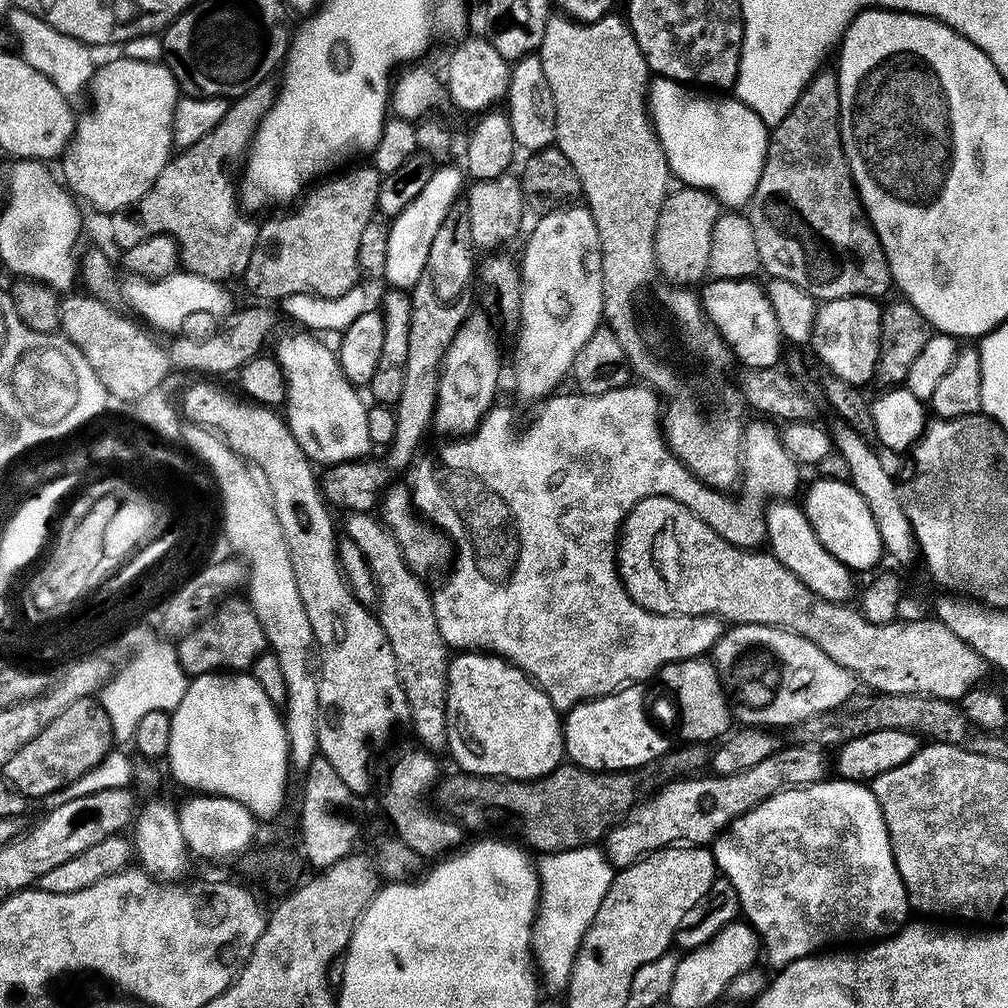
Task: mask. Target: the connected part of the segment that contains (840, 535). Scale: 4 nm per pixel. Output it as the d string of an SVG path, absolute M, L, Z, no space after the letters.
M816 478L802 499L802 507L814 534L818 534L818 542L822 542L822 546L826 546L826 550L830 550L830 554L853 573L859 574L874 567L880 556L885 555L874 514L870 514L870 506L866 506L862 494L858 494L851 483Z

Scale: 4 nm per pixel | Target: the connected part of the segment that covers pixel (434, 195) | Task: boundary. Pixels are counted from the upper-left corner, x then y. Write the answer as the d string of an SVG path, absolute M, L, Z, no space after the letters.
M437 167L418 196L391 221L382 276L392 283L389 285L393 289L410 290L418 282L418 277L422 275L422 266L426 266L426 254L430 254L430 242L434 242L434 234L438 234L438 226L446 222L446 218L461 199L464 180L466 181L465 173L459 167L450 167Z

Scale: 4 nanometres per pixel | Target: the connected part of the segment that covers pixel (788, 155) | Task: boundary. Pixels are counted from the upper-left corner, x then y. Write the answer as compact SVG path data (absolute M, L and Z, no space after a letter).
M821 70L805 86L794 106L771 129L768 153L758 186L746 205L754 238L758 241L760 267L769 277L785 279L823 302L847 296L883 298L893 287L892 275L878 234L856 193L840 133L840 87L836 72Z

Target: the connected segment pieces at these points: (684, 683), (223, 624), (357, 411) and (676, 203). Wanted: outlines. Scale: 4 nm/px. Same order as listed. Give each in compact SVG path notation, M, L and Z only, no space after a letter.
M695 656L670 662L660 668L659 680L661 686L672 695L672 700L680 711L681 741L707 745L708 740L719 741L729 735L728 727L733 727L734 724L732 710L728 706L728 695L724 693L718 670L711 659Z
M243 599L230 600L221 603L207 620L175 641L177 661L189 677L201 676L204 672L251 669L253 662L268 648L268 639L251 607Z
M304 335L308 336L282 337L274 351L274 358L284 372L288 429L308 459L317 465L341 464L367 457L371 453L368 451L372 448L372 432L368 429L363 398L342 374L337 353L315 340L320 339L315 335Z
M680 186L677 189L665 196L658 214L654 258L665 280L681 286L696 286L708 276L710 238L714 238L714 226L722 215L722 204L711 192L701 188Z

